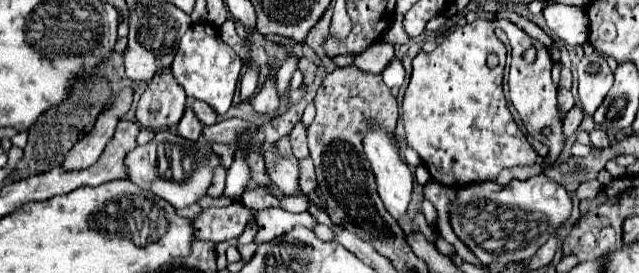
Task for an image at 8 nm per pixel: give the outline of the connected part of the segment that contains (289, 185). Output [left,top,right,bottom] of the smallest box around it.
[263,146,301,196]

